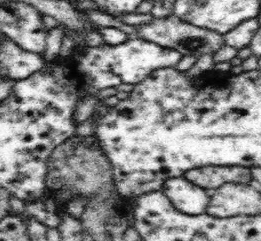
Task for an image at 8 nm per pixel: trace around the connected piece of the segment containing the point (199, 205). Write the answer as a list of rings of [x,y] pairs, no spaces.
[[[174,177],[163,183],[163,192],[169,197],[173,206],[190,215],[204,214],[210,197],[204,189],[186,181],[184,177]]]

